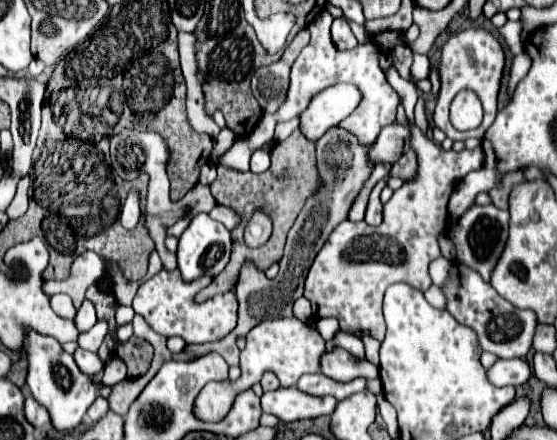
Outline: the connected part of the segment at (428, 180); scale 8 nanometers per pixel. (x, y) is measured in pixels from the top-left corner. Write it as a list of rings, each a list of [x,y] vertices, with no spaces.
[[[395,65],[385,69],[385,77],[401,97],[403,109],[411,119],[411,149],[417,155],[417,175],[415,179],[405,181],[403,187],[397,189],[385,203],[385,215],[379,227],[371,227],[365,221],[343,221],[315,257],[305,279],[305,297],[311,301],[317,317],[335,317],[341,325],[341,331],[357,337],[371,333],[371,337],[379,341],[383,341],[387,329],[381,313],[387,287],[399,281],[421,291],[431,287],[429,263],[441,257],[437,237],[445,235],[449,227],[449,197],[459,179],[463,179],[469,171],[479,169],[483,163],[481,147],[455,153],[441,149],[431,137],[427,137],[427,133],[417,127],[413,115],[417,103],[415,85],[403,79]]]

